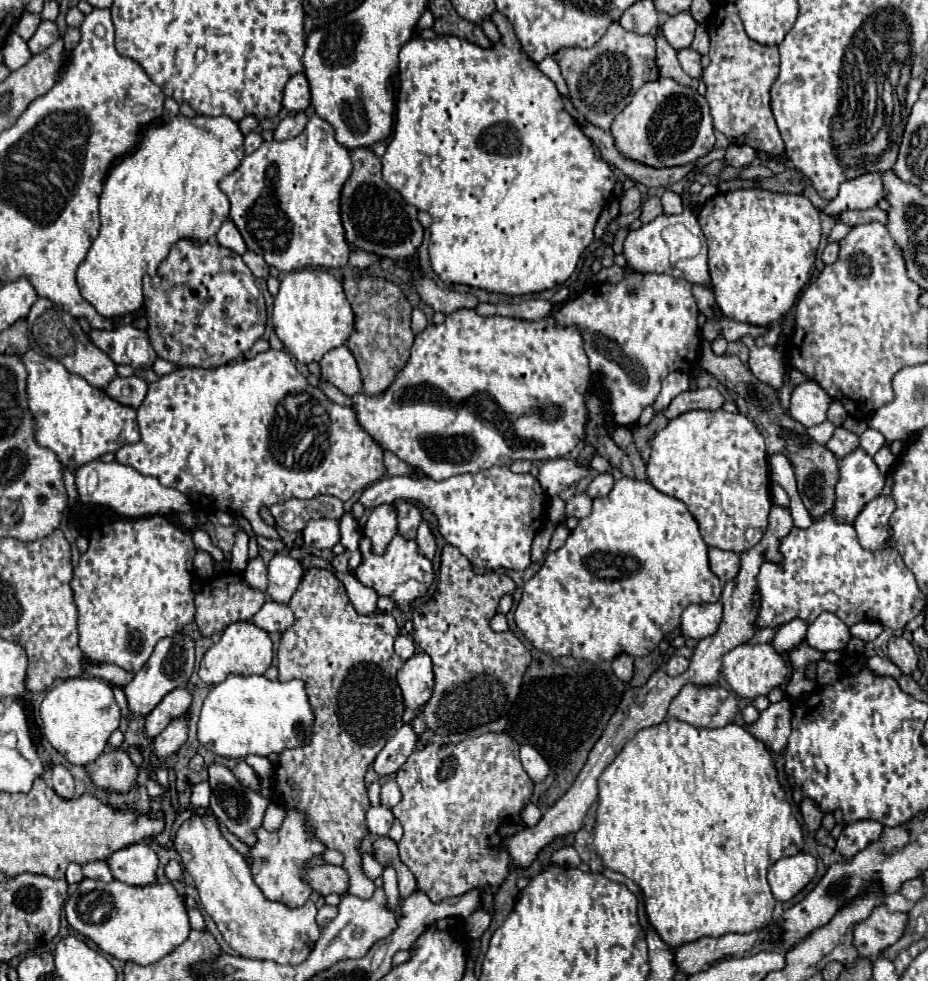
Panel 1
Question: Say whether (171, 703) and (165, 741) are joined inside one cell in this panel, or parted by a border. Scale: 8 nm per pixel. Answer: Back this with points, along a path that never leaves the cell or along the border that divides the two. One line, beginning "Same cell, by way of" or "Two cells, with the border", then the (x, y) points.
Two cells, with the border (151, 741), (154, 741), (154, 738), (174, 718), (189, 713)

